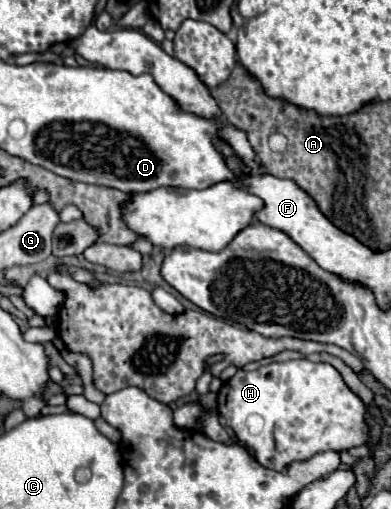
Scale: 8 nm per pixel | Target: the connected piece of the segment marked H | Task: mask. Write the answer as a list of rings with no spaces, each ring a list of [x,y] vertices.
[[[305,358],[271,362],[253,372],[237,370],[237,374],[225,382],[217,394],[217,412],[227,420],[227,426],[235,432],[235,436],[255,450],[257,462],[271,470],[283,470],[291,462],[307,460],[317,452],[343,452],[347,448],[369,442],[369,428],[363,422],[365,410],[365,402],[345,386],[333,366],[313,364]]]

